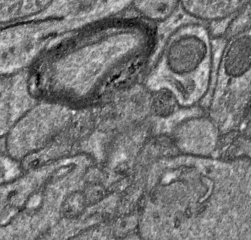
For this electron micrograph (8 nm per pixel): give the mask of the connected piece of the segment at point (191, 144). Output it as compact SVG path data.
M203 116L182 122L171 137L178 154L209 157L217 154L219 135L213 122Z

